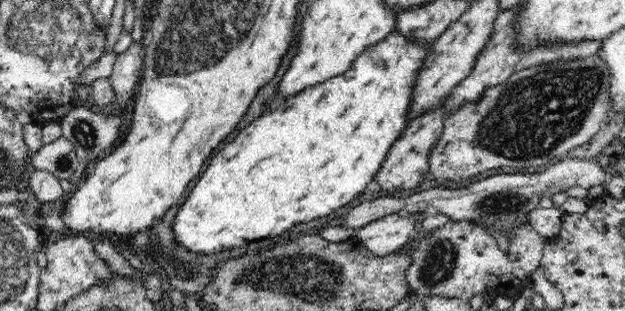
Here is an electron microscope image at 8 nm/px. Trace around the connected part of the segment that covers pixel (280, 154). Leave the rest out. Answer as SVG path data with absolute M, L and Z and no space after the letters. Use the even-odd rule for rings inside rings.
M389 33L385 40L363 50L353 61L349 70L346 70L343 74L298 92L294 97L287 99L287 102L282 102L279 106L274 107L271 114L263 114L253 124L249 124L235 140L213 156L211 164L199 176L199 182L195 184L195 187L189 192L187 200L179 208L177 218L172 222L172 236L175 245L189 251L189 253L201 253L201 255L217 255L224 251L231 251L237 249L237 246L243 246L245 242L273 238L273 236L279 236L283 232L289 232L291 228L298 224L329 216L331 212L351 202L355 196L373 188L375 174L382 168L383 160L389 153L389 148L391 148L393 142L400 138L400 135L406 130L406 126L409 125L408 113L411 105L411 88L413 88L417 70L421 67L421 62L427 56L428 51L429 48L425 49L425 47L413 43L411 39L407 39L401 33Z

